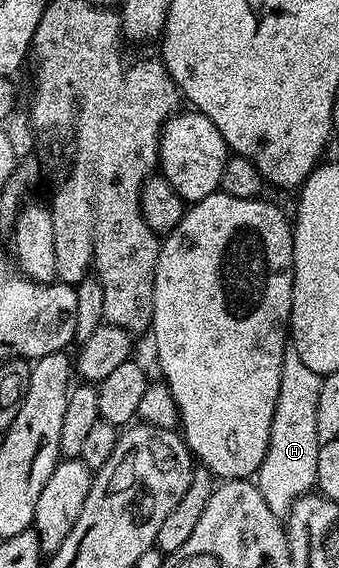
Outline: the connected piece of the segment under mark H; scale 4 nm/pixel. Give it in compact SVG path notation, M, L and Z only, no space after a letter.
M288 348L283 354L281 388L277 392L277 408L273 412L273 428L269 432L269 448L257 475L257 485L273 516L286 519L298 498L316 489L317 480L317 408L323 378L306 366L297 352Z

